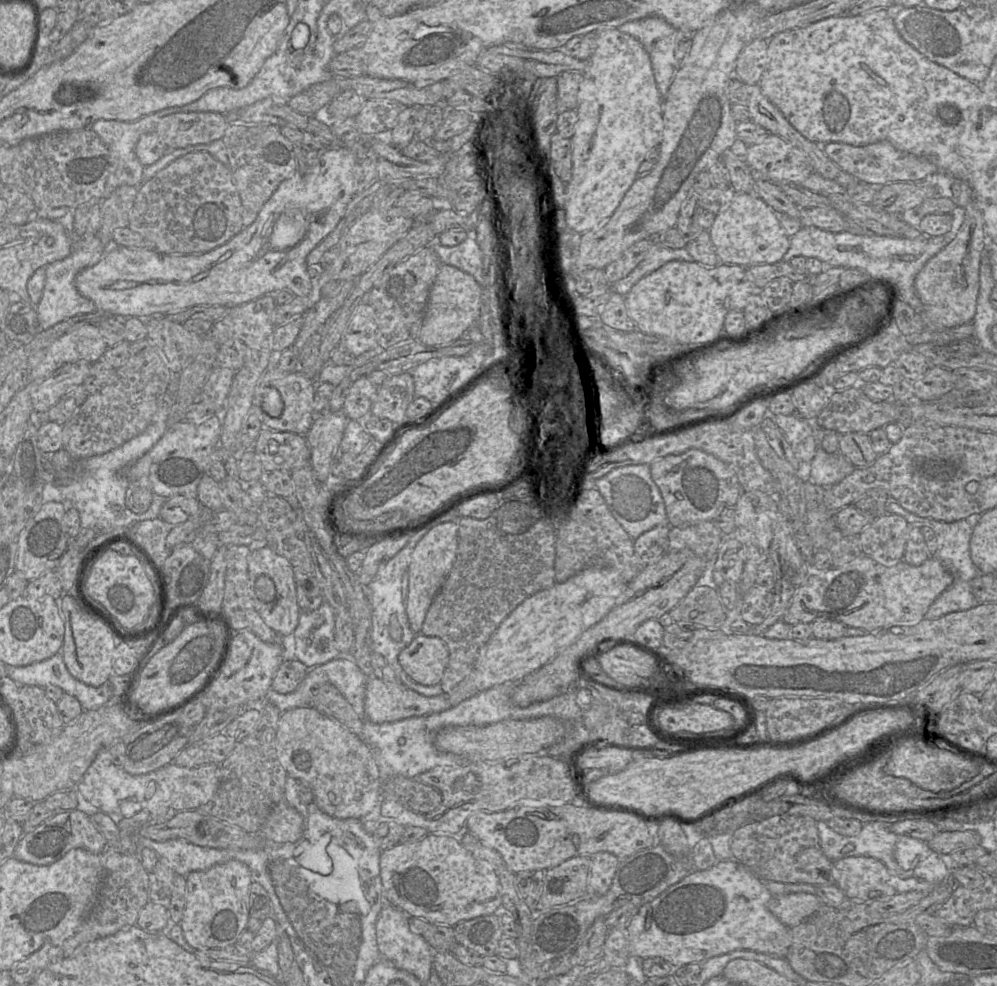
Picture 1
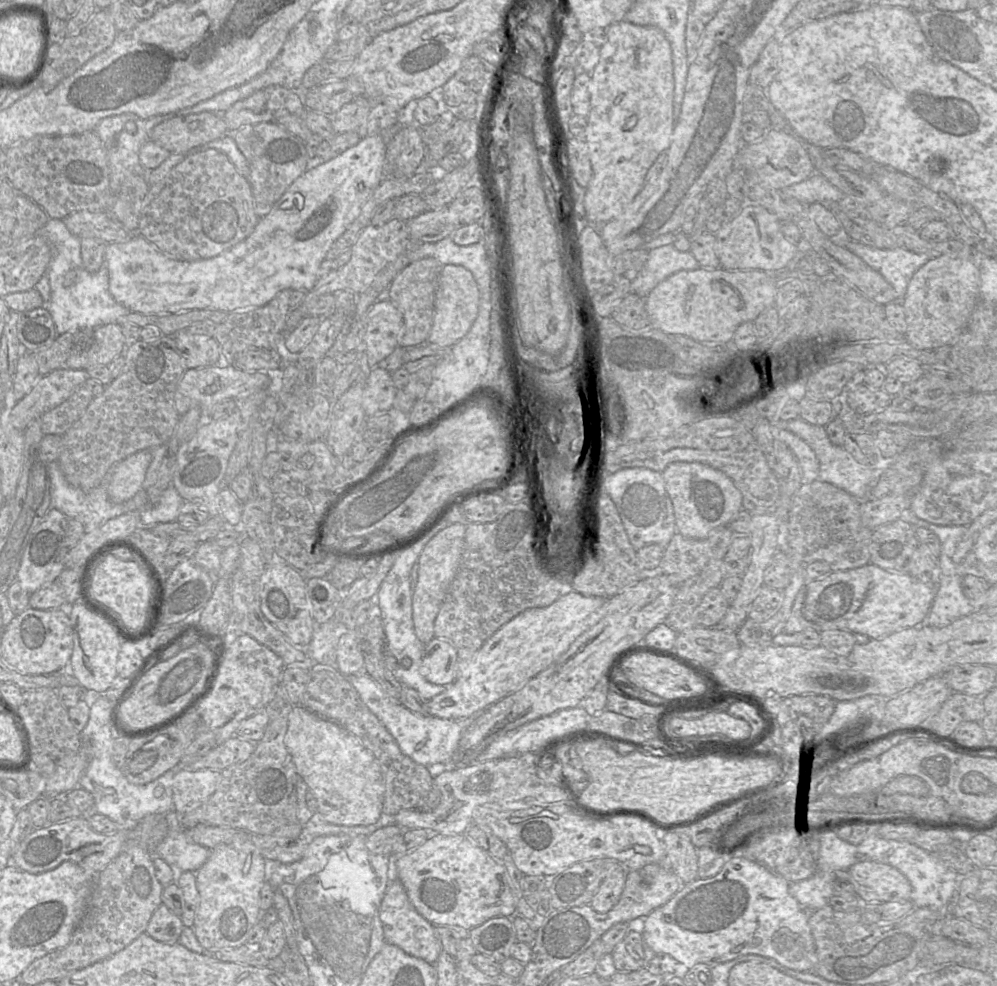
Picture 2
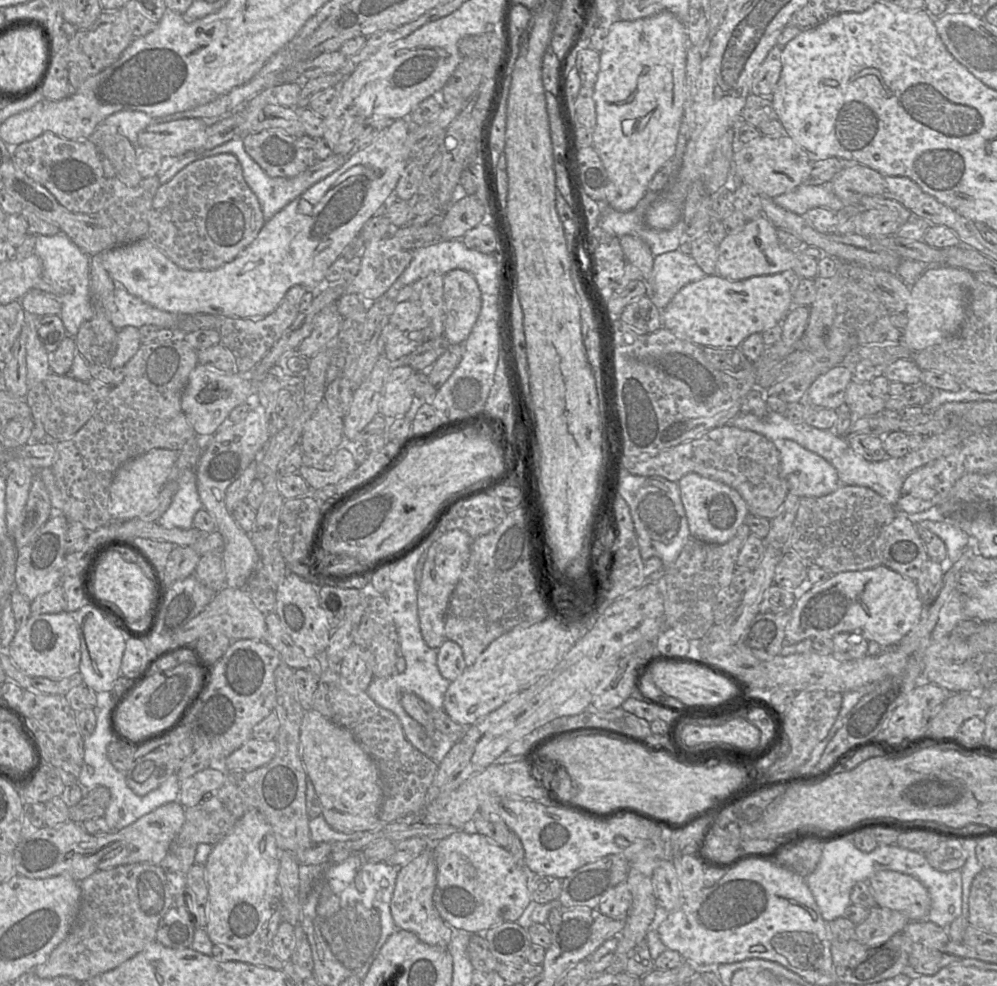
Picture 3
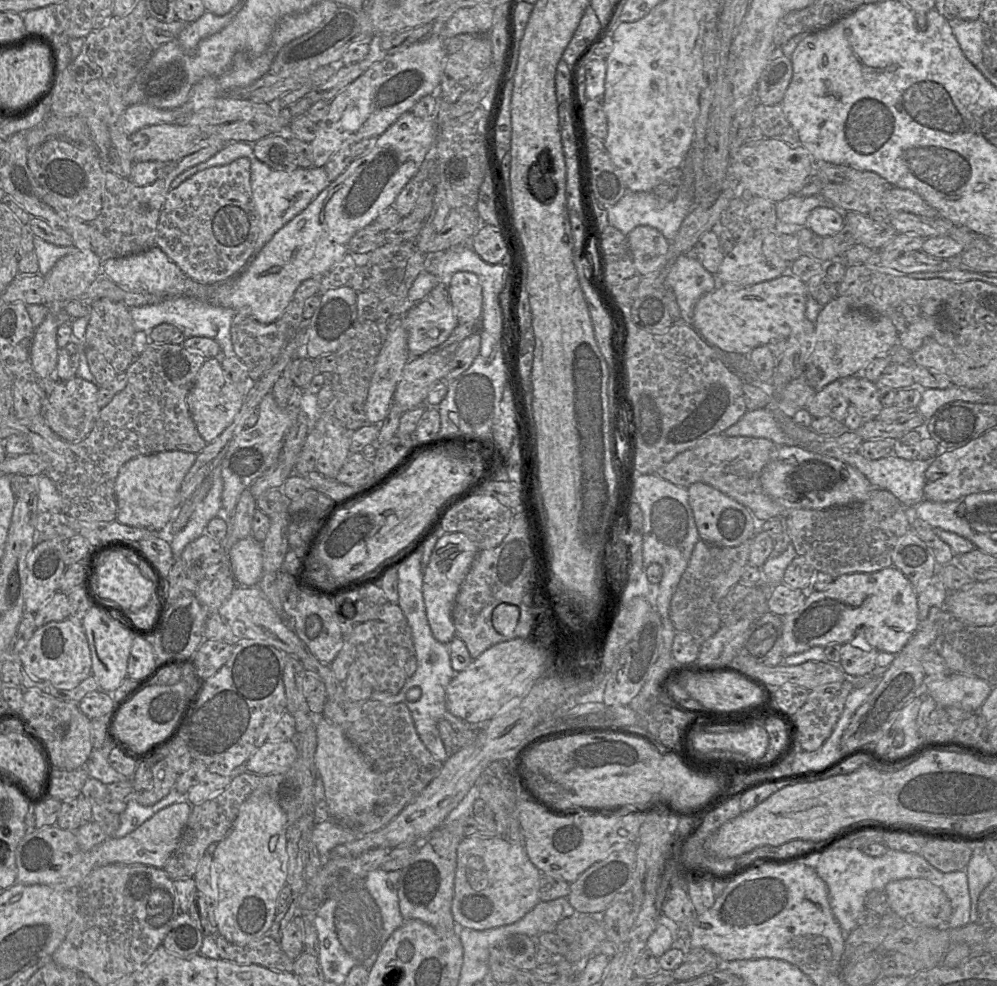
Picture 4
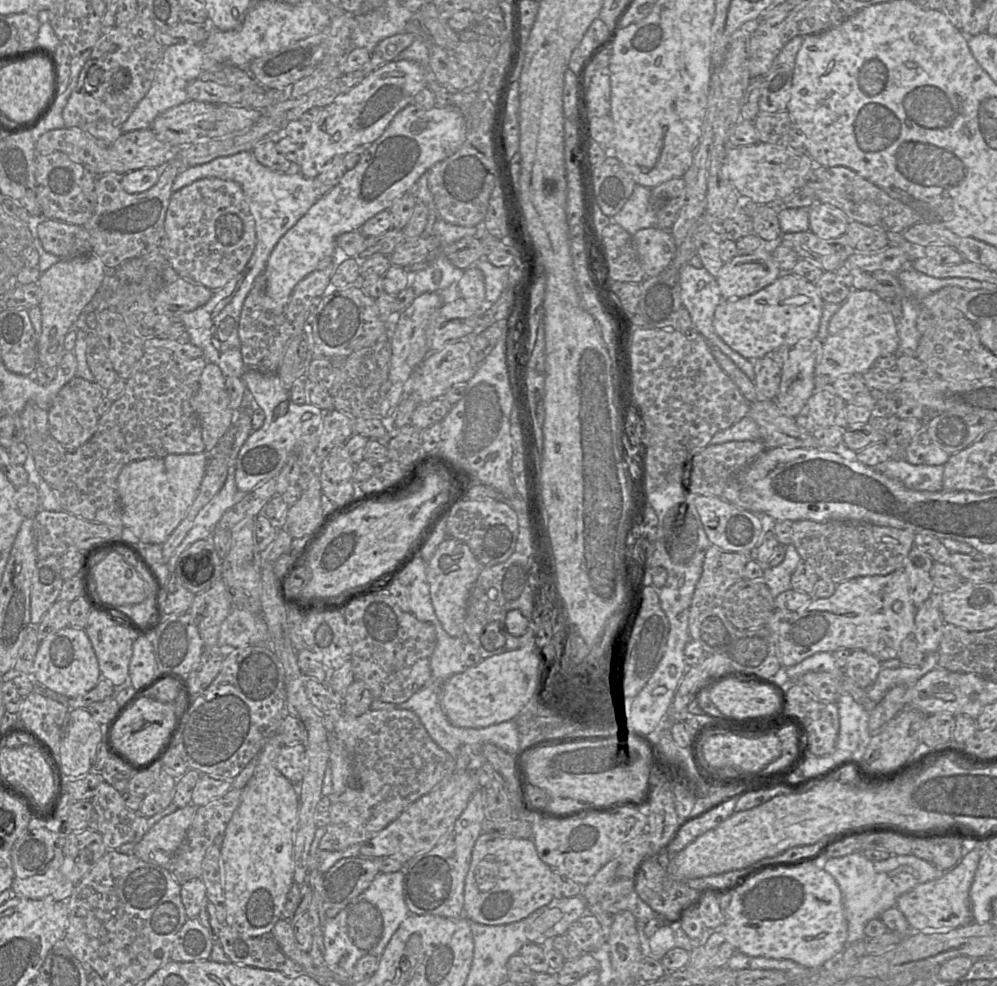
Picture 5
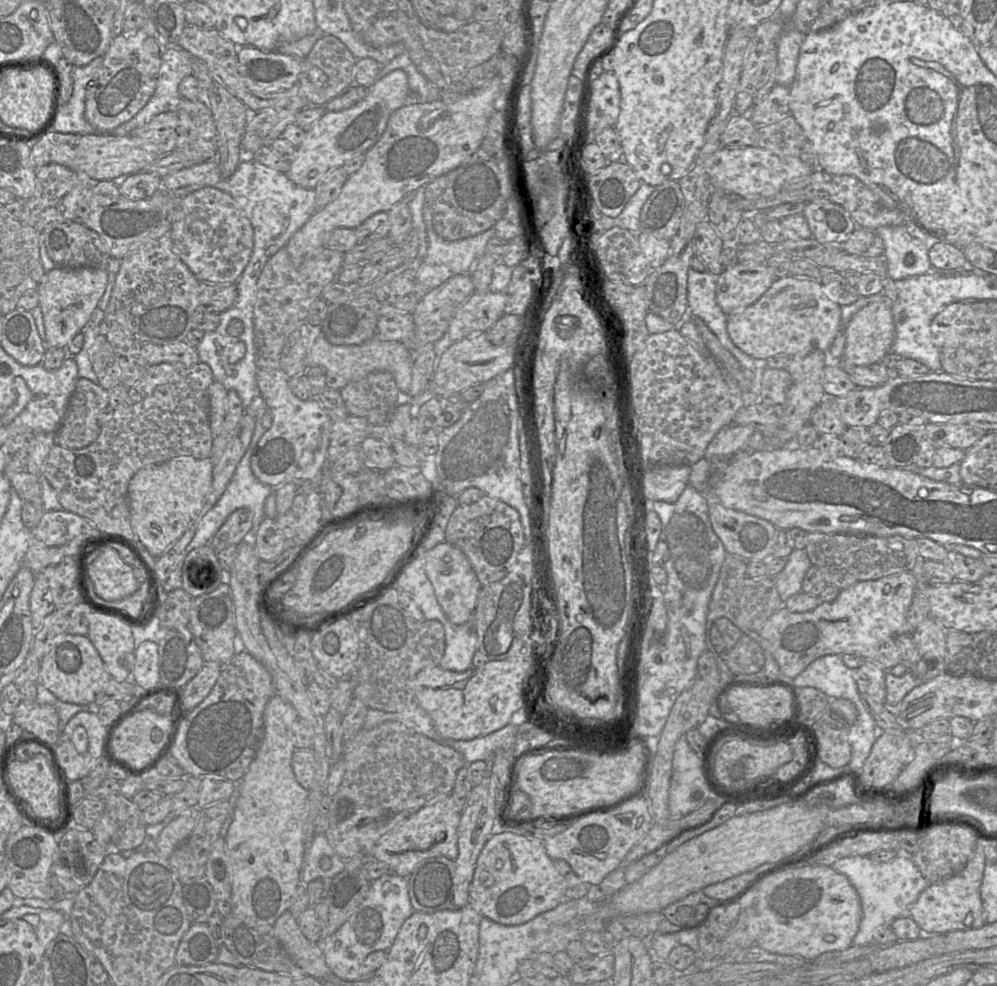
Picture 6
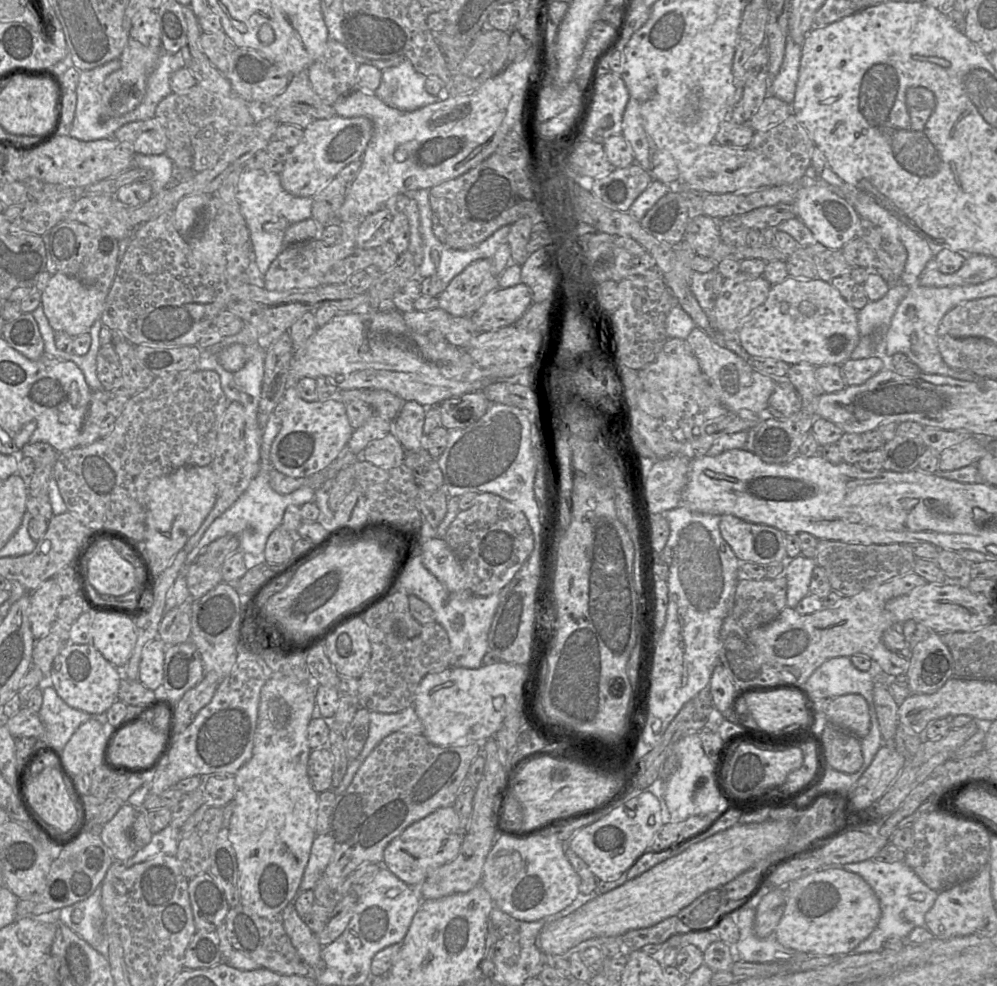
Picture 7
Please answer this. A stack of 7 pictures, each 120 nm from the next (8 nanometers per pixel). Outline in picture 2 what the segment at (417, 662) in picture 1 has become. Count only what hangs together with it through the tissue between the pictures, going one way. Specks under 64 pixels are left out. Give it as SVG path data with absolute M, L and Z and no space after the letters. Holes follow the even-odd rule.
M436 638L424 644L420 674L430 683L452 684L458 677L458 655L448 638Z

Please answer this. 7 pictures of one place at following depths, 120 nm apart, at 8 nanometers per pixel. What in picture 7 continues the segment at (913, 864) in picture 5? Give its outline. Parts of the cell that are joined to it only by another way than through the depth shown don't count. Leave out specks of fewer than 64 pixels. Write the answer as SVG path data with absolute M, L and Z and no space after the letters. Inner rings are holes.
M868 859L840 866L825 866L825 868L838 868L860 875L871 886L880 902L881 918L876 928L853 949L851 952L853 954L881 950L884 941L889 937L899 937L906 941L914 928L925 926L925 915L934 905L939 893L928 887L904 861L885 863Z

